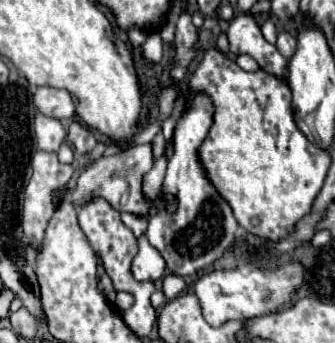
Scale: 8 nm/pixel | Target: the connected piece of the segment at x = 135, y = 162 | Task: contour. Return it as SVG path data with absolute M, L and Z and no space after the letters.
M136 145L136 147L128 147L126 151L114 155L114 157L100 157L98 161L94 161L94 165L90 165L78 179L78 185L72 193L74 203L82 205L84 201L88 201L88 197L104 197L114 209L120 211L128 211L130 201L134 199L134 213L144 215L150 211L150 207L146 205L144 197L142 197L142 177L146 175L146 171L152 169L152 149L150 145Z

